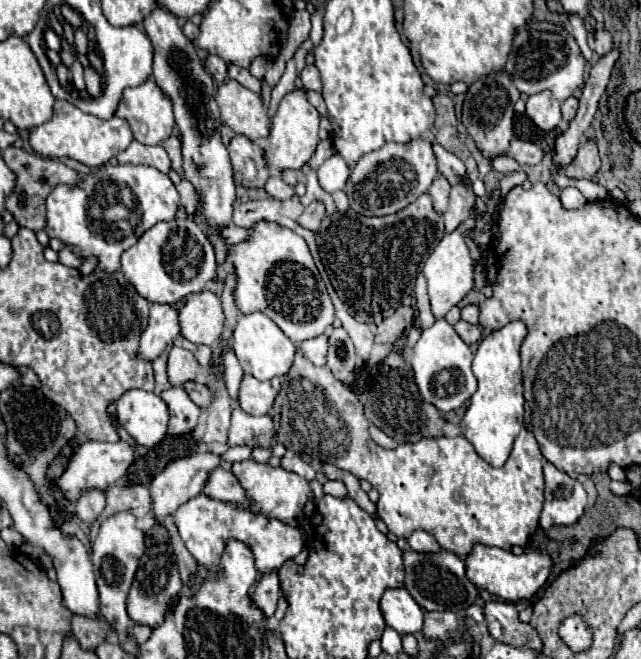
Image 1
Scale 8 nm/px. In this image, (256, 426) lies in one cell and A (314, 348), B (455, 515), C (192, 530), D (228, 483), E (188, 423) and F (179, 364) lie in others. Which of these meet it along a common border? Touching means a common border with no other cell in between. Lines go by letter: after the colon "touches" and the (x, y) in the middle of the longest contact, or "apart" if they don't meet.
A: apart
B: touches (275, 431)
C: apart
D: apart
E: apart
F: apart

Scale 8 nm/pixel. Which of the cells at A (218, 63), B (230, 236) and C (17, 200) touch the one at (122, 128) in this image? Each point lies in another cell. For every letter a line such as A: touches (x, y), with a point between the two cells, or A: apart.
A: apart
B: apart
C: touches (43, 155)

